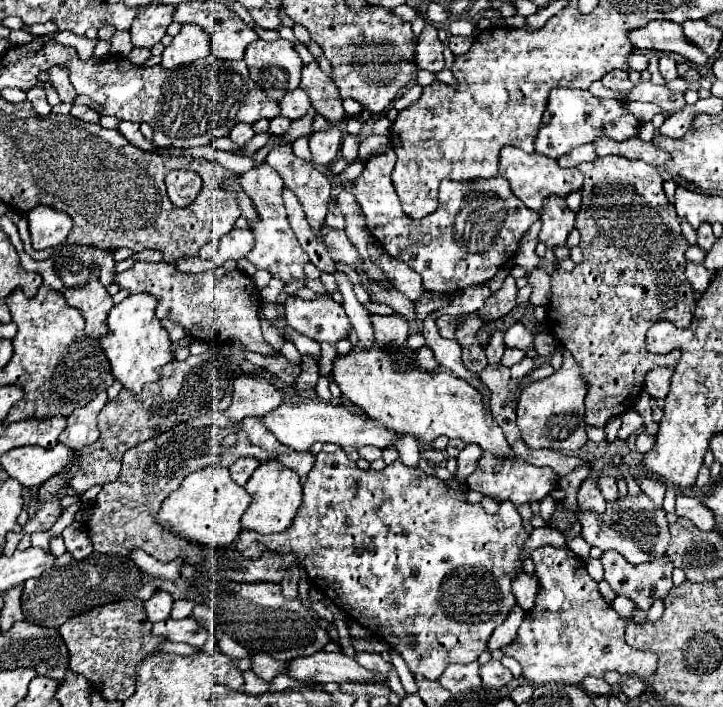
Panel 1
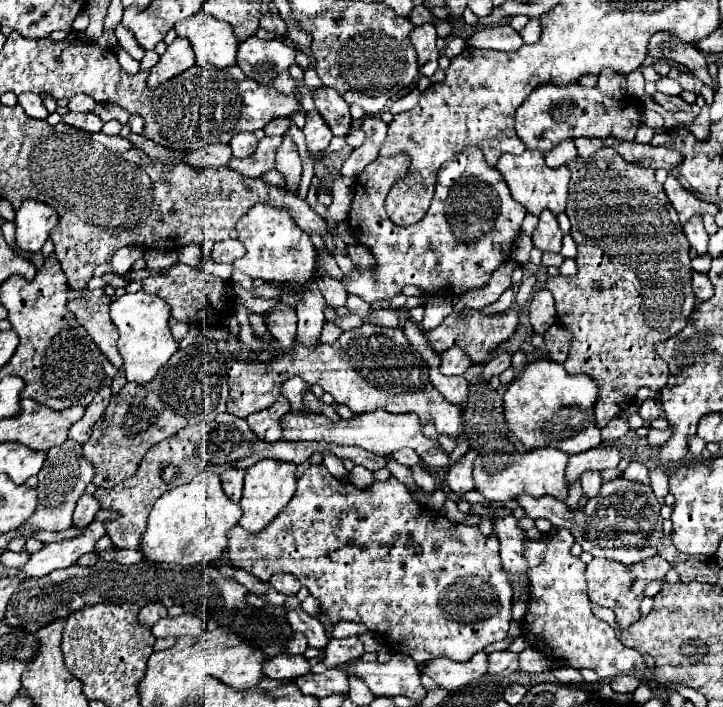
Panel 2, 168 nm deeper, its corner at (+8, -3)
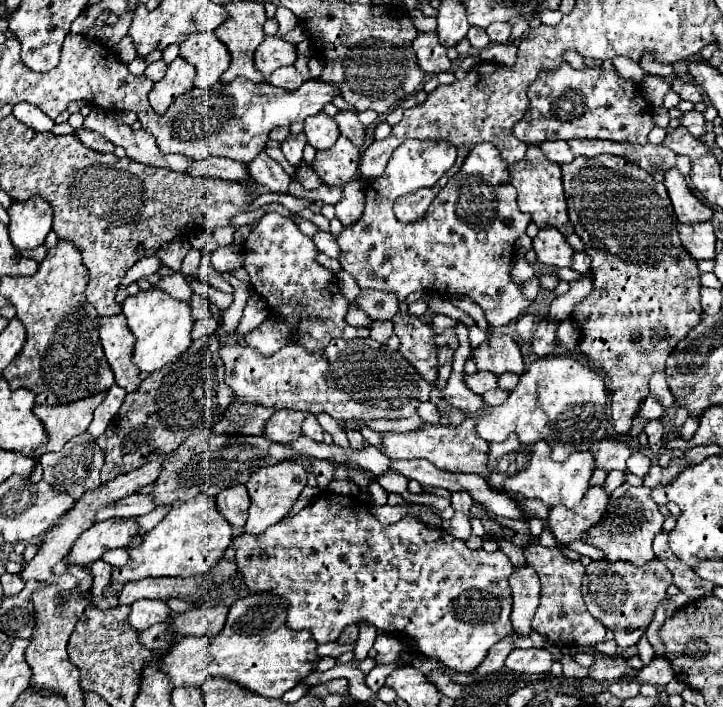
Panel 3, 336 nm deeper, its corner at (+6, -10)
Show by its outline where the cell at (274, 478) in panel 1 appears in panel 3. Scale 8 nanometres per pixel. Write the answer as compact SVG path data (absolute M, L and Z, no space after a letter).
M290 460L290 462L280 462L280 464L274 464L274 466L266 466L266 468L260 468L256 470L250 480L246 482L246 488L248 488L248 494L250 494L250 510L248 510L248 520L246 520L246 526L244 530L248 534L262 534L268 526L280 522L280 518L288 516L288 512L292 510L294 502L298 500L302 488L306 486L306 468L300 460Z

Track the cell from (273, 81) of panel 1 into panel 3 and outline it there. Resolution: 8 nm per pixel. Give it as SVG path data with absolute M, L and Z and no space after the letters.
M266 36L264 42L256 48L254 66L258 70L262 70L264 78L268 80L274 70L278 70L282 66L292 66L296 56L298 56L296 48L290 42L280 40L276 36Z

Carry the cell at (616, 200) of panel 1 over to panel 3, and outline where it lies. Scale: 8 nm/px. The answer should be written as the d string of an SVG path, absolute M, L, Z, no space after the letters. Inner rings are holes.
M608 154L594 158L576 156L570 164L562 164L560 168L574 232L580 236L586 254L592 258L592 284L600 284L600 290L608 290L608 296L602 298L598 294L600 290L594 288L574 306L572 320L582 330L578 348L584 360L604 372L606 388L612 400L612 426L616 434L624 434L630 430L640 404L648 396L650 376L664 370L668 354L700 322L700 270L696 268L696 260L680 242L678 222L666 186L656 182L646 170L640 170L620 156ZM636 330L640 332L638 338L634 338Z

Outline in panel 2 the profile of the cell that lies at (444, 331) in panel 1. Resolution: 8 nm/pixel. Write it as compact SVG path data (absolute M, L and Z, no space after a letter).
M508 309L502 315L482 315L480 311L462 311L462 313L450 313L442 325L438 325L432 331L426 331L426 337L430 341L430 345L436 351L444 351L450 347L460 347L466 351L466 355L474 361L474 363L484 363L490 355L490 351L494 351L500 343L508 341L514 331L518 327L518 313L514 309Z

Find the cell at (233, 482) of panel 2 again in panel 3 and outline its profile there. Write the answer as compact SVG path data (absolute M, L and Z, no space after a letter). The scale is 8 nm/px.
M242 484L230 486L230 488L222 490L216 496L216 500L218 500L218 508L224 514L224 518L232 526L242 528L246 518L248 518L248 508L250 508L250 498L248 498L246 486L242 486Z

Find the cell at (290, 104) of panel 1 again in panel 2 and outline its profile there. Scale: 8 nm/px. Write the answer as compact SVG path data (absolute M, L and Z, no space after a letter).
M282 71L280 75L276 75L276 79L272 81L272 85L274 85L278 91L294 91L294 87L296 87L296 83L294 83L294 79L290 77L288 71Z

